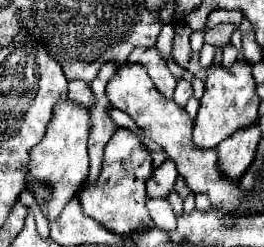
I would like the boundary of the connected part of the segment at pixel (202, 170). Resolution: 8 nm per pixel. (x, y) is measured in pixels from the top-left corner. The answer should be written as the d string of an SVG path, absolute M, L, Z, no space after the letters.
M119 65L119 71L107 85L107 97L115 109L125 111L145 135L155 141L159 147L165 149L165 153L175 161L177 171L185 177L189 189L193 193L207 193L213 205L221 205L229 209L231 213L243 209L243 191L239 191L239 183L231 181L223 175L219 169L217 149L199 149L191 141L193 121L187 115L183 107L179 107L175 101L159 95L155 85L151 83L147 71L143 65Z

